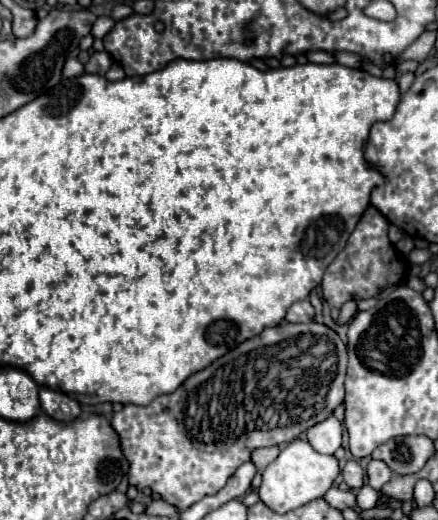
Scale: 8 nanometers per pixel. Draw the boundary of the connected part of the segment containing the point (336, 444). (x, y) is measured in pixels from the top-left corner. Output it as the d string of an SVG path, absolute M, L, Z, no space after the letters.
M331 415L307 431L309 445L325 455L333 455L341 447L341 423Z

